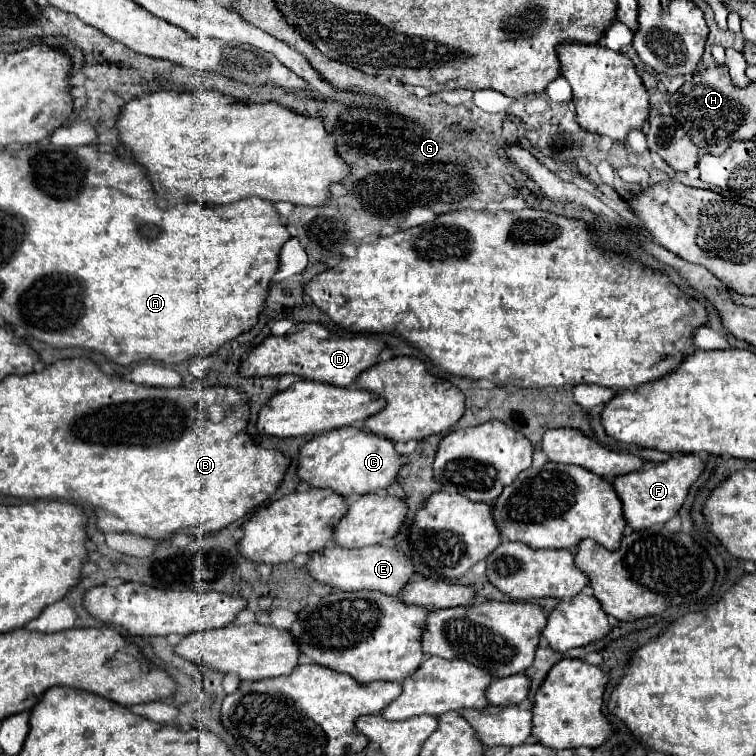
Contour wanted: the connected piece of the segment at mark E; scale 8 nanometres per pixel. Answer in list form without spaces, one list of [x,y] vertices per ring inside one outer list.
[[[330,540],[323,550],[313,552],[305,564],[309,576],[333,590],[381,590],[385,594],[399,594],[413,574],[413,564],[405,554],[391,546],[365,546],[365,548],[341,548]]]

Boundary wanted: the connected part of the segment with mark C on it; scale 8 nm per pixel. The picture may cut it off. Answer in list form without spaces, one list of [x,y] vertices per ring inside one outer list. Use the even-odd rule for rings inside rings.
[[[349,426],[319,434],[305,442],[299,450],[297,478],[311,488],[331,488],[345,500],[351,500],[387,488],[395,482],[399,468],[401,456],[397,454],[393,442],[385,442],[385,438],[375,434],[367,434],[359,426]]]

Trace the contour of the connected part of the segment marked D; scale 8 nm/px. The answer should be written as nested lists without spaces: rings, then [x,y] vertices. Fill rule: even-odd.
[[[297,324],[285,336],[269,336],[259,346],[255,346],[251,354],[241,362],[239,374],[243,378],[295,374],[313,382],[317,380],[333,386],[351,386],[363,370],[377,364],[377,356],[383,348],[385,344],[375,338],[337,338],[329,334],[329,330],[321,324]]]

